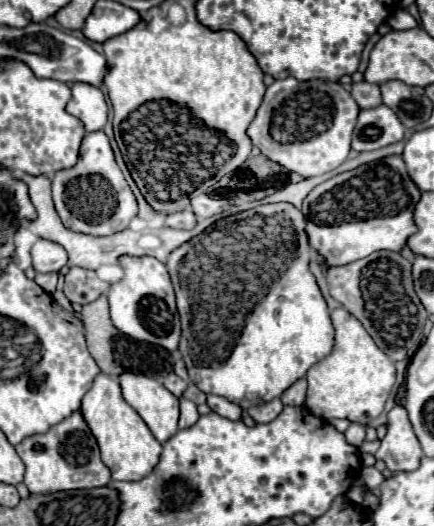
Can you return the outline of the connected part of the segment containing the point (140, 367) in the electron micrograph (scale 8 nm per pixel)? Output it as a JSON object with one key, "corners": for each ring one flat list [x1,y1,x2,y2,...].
{"corners":[[100,295,96,301,84,305,80,311,80,319,84,323,88,351,94,357,94,361,98,363,98,367,102,369,102,373,118,377,124,371,132,371,132,373,148,373,148,375,160,377,160,375,164,375,164,373,168,375,172,371,172,355,166,349,144,343,144,341,134,341,114,327,110,313,108,313,106,295]]}

